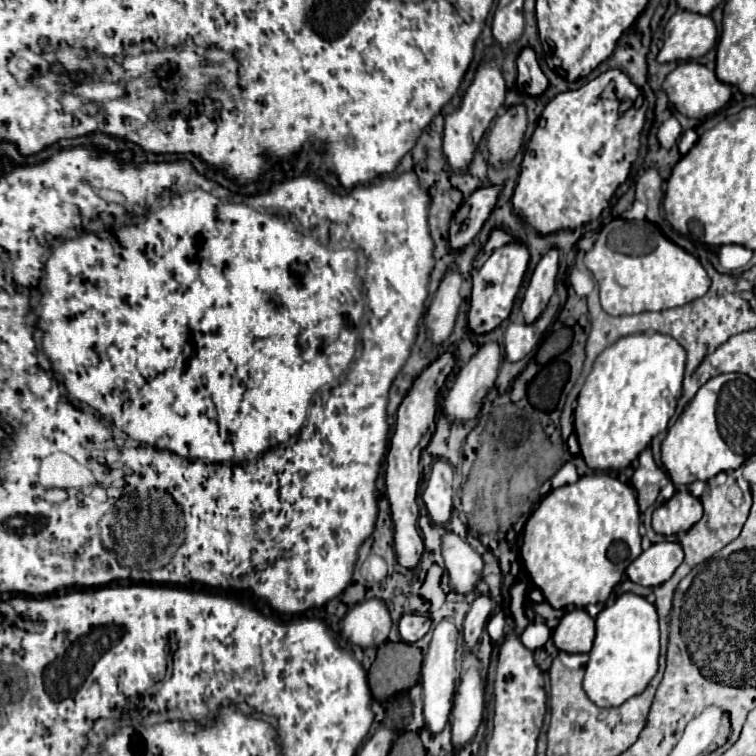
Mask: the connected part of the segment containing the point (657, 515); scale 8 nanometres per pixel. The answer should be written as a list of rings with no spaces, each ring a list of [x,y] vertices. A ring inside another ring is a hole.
[[[677,489],[677,493],[653,511],[653,529],[661,535],[675,535],[679,531],[689,531],[703,515],[701,501],[693,497],[687,489]]]

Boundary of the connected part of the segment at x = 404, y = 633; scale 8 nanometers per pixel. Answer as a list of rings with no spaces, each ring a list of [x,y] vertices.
[[[405,613],[399,621],[399,633],[401,639],[407,643],[415,643],[431,629],[431,619],[417,615],[417,613]]]

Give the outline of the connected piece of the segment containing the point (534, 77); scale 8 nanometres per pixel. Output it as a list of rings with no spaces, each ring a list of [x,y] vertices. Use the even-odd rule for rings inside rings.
[[[525,47],[521,51],[521,55],[517,57],[517,69],[519,69],[519,75],[517,75],[519,91],[527,95],[541,95],[547,89],[549,81],[537,61],[537,53],[533,47]]]

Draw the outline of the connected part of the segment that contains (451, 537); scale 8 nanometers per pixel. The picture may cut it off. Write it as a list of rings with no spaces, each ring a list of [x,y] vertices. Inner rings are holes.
[[[445,531],[441,537],[441,553],[451,579],[451,587],[457,593],[473,591],[483,571],[481,555],[453,531]]]

